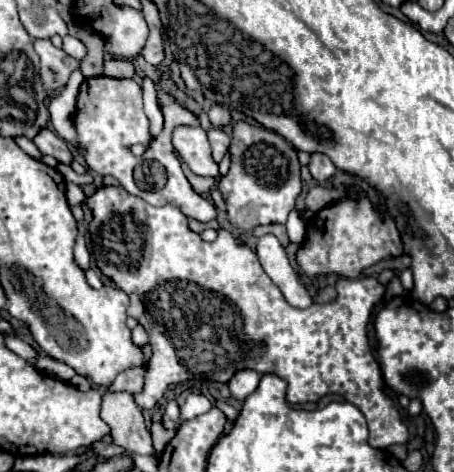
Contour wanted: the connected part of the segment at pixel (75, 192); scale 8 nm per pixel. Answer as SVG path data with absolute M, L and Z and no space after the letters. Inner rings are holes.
M68 185L66 197L70 205L88 205L92 211L90 251L96 267L116 283L130 297L128 315L136 317L150 335L154 355L150 357L144 373L144 387L134 401L140 409L152 409L170 385L186 379L210 379L226 383L236 369L256 369L258 373L276 373L288 383L288 403L318 401L326 393L344 395L346 401L356 405L366 417L370 437L368 443L376 449L386 449L394 443L406 443L408 429L400 419L392 399L382 391L382 373L370 351L366 337L366 323L374 303L385 299L388 285L382 285L374 277L346 279L336 283L338 297L332 303L314 303L308 309L290 307L280 289L260 267L258 255L246 245L238 243L232 233L220 229L214 243L204 241L188 227L188 217L174 205L152 207L144 199L126 193L120 185L102 185L86 197L80 185ZM122 207L144 207L146 219L132 213L120 213Z

